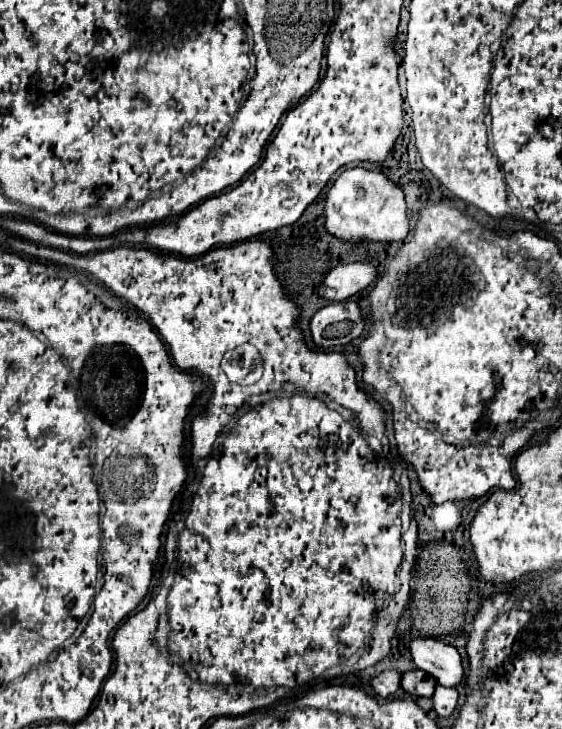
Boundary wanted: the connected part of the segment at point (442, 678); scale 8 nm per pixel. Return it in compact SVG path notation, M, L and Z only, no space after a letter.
M414 639L410 643L412 661L418 669L436 677L444 687L458 687L464 681L462 657L454 645L436 639Z

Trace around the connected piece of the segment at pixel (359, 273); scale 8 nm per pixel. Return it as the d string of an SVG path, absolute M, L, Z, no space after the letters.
M354 261L348 265L334 267L326 275L320 287L320 295L330 301L344 301L356 295L358 291L366 289L376 279L378 279L378 269L370 261Z

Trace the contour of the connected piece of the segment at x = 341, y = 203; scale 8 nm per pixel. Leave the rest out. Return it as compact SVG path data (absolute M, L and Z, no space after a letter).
M352 167L340 173L326 195L326 231L346 241L404 241L408 235L408 213L402 187L380 171Z

